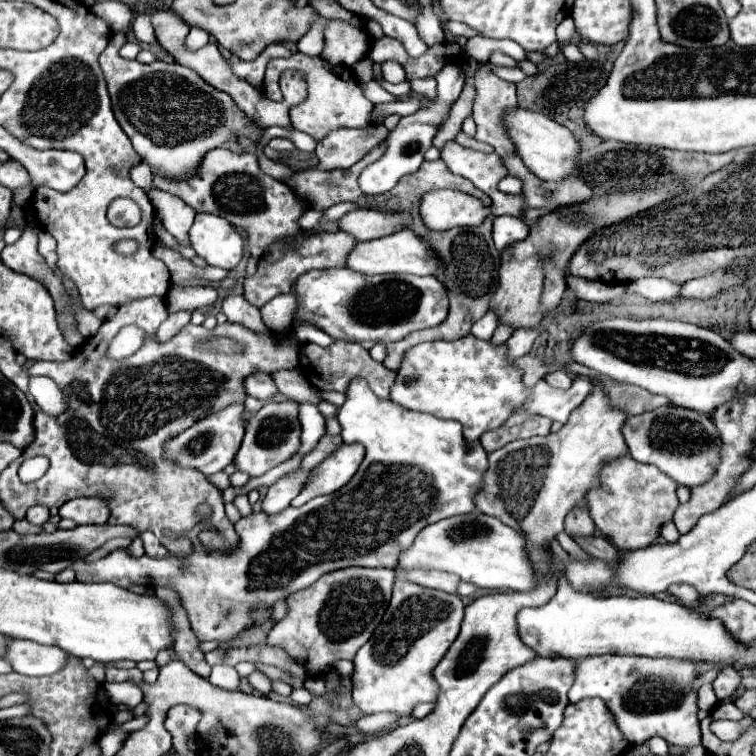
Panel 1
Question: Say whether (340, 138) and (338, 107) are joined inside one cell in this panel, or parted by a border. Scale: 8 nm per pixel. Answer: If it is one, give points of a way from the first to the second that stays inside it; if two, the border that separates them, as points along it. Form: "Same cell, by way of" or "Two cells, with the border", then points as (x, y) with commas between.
Two cells, with the border (318, 142), (327, 133), (333, 132), (333, 129), (365, 128), (373, 123)

